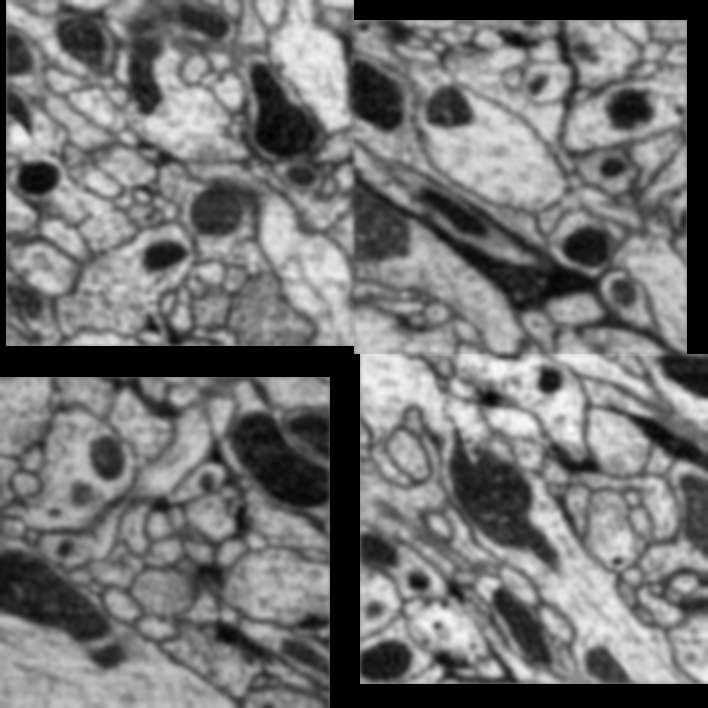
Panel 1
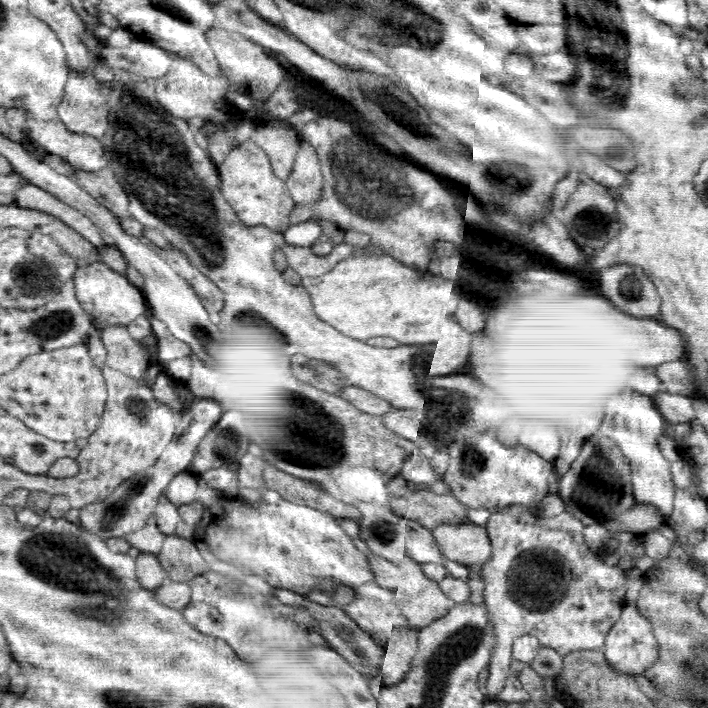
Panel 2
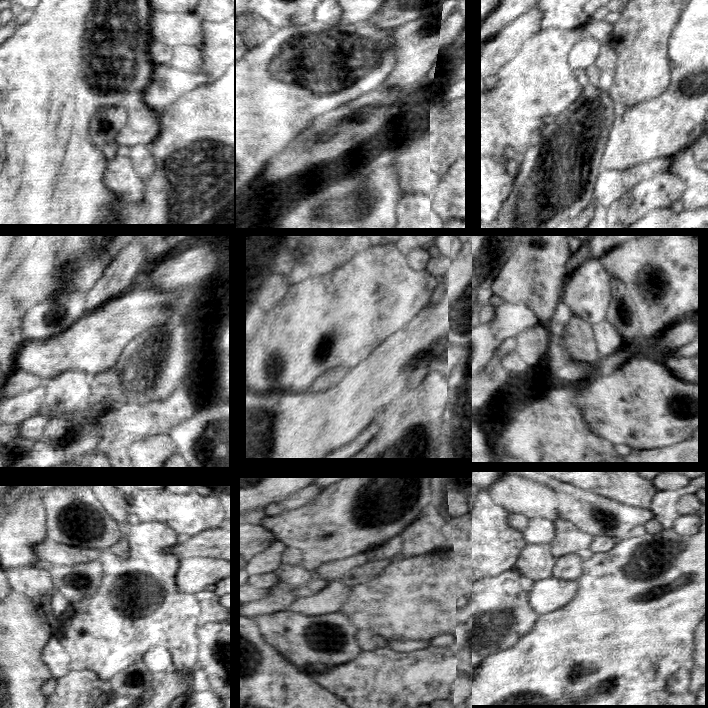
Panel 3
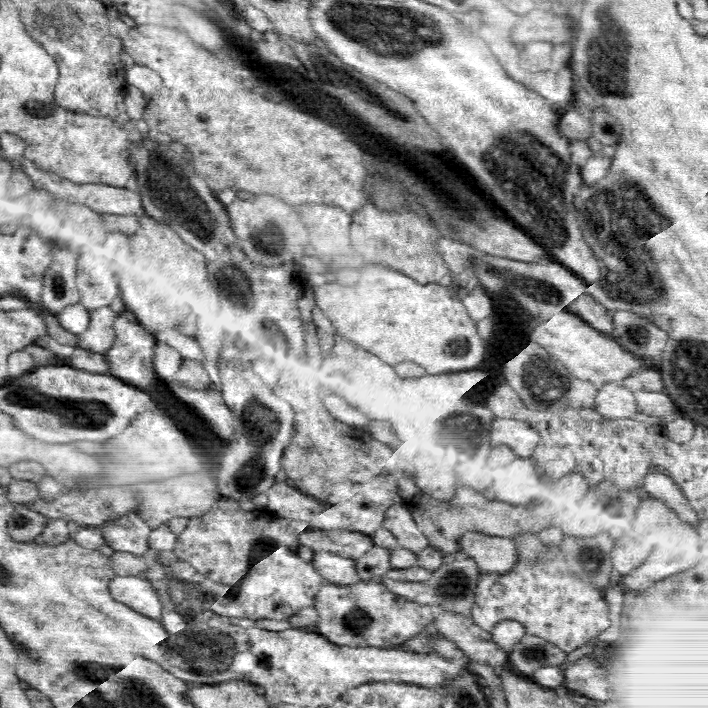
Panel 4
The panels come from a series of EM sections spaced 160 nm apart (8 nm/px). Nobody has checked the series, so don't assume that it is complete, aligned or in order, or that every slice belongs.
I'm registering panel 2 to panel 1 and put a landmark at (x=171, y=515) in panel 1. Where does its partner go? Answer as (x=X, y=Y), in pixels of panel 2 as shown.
(x=194, y=480)

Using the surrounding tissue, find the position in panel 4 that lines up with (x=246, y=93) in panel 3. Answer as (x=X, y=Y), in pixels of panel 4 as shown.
(x=485, y=75)

